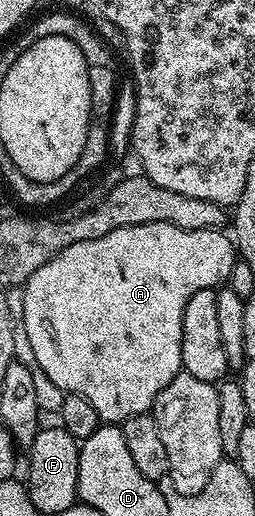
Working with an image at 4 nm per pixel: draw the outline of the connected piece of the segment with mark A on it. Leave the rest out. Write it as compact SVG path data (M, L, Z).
M160 220L159 222L151 222L150 224L129 224L126 228L117 228L111 233L105 234L103 237L95 238L89 241L75 242L73 245L68 245L56 256L50 258L45 265L39 266L32 274L30 274L28 280L23 284L23 290L25 293L21 296L21 320L19 316L19 324L25 327L25 340L29 343L29 348L33 351L32 363L54 384L57 388L62 388L60 391L65 394L80 394L83 398L87 398L87 402L91 402L91 406L95 406L98 417L105 422L123 422L128 416L144 416L153 407L153 403L157 401L157 396L167 386L167 382L171 382L177 377L177 373L182 371L181 366L181 335L183 334L183 310L187 306L187 302L191 298L191 294L195 294L199 290L207 290L208 288L216 289L218 286L224 285L228 281L231 270L235 263L235 244L228 235L224 236L224 231L214 230L208 228L207 230L183 230L179 226L175 226L171 222Z

